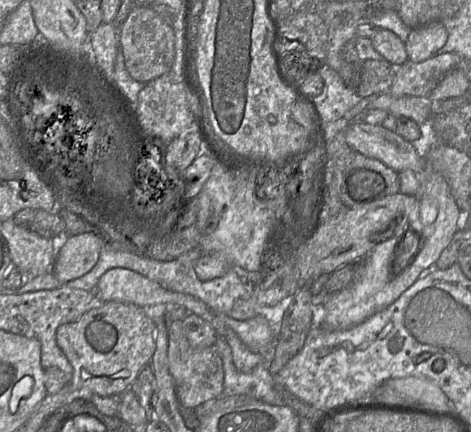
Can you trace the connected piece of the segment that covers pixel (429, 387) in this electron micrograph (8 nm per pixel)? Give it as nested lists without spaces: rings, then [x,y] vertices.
[[[403,377],[390,379],[375,389],[375,402],[398,404],[404,407],[435,415],[453,415],[452,403],[444,392],[425,377]]]

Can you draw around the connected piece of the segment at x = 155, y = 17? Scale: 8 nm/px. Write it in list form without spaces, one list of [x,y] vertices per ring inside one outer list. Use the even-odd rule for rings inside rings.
[[[134,7],[122,25],[119,50],[123,53],[130,76],[137,82],[146,84],[171,70],[175,56],[175,33],[153,7]]]

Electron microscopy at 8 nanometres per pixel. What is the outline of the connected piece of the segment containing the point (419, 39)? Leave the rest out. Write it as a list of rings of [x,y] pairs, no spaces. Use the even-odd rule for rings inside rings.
[[[433,21],[426,25],[412,28],[404,42],[408,60],[422,62],[445,46],[447,31],[441,21]]]

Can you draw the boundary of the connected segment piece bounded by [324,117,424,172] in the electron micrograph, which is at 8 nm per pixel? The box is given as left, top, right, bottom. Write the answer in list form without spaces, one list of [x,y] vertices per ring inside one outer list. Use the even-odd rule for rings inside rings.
[[[342,117],[336,121],[324,123],[324,128],[326,138],[333,138],[340,131],[345,131],[345,140],[354,151],[377,159],[396,172],[407,169],[420,172],[423,169],[424,158],[418,154],[417,144],[404,140],[396,132],[382,125],[372,125],[363,121],[349,122]]]

